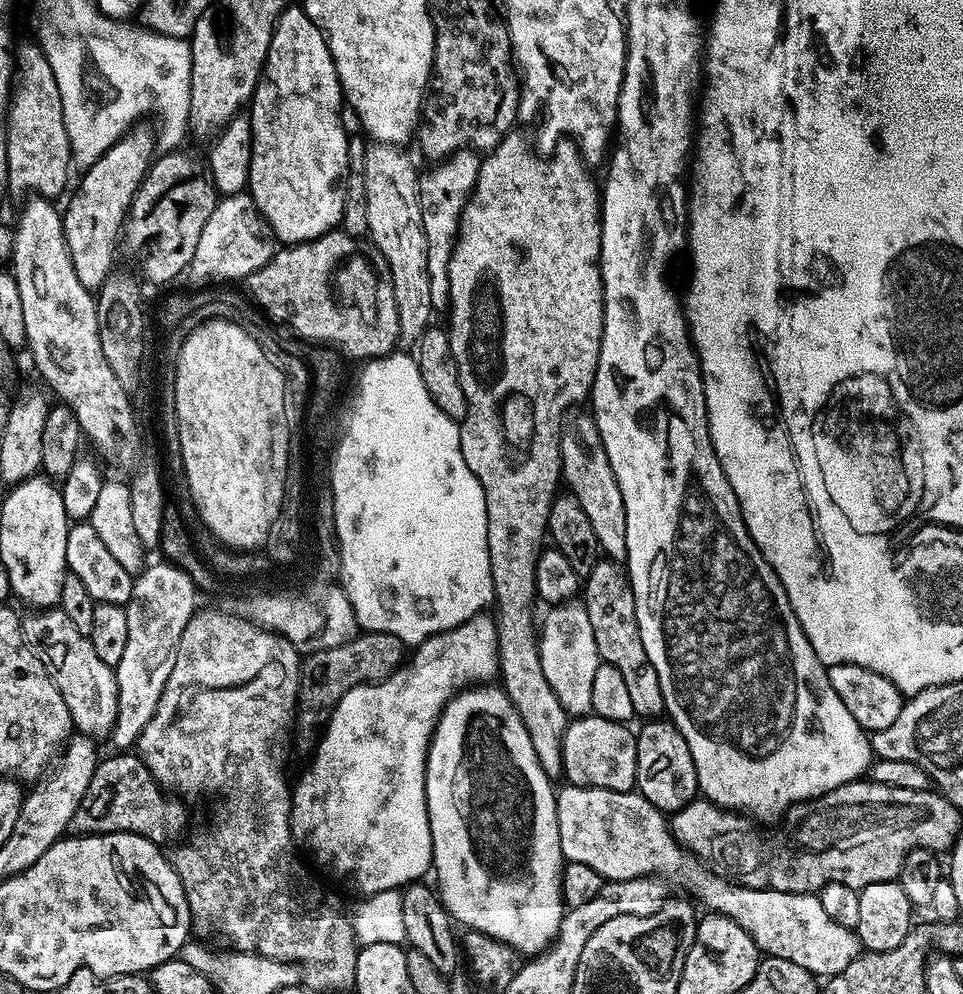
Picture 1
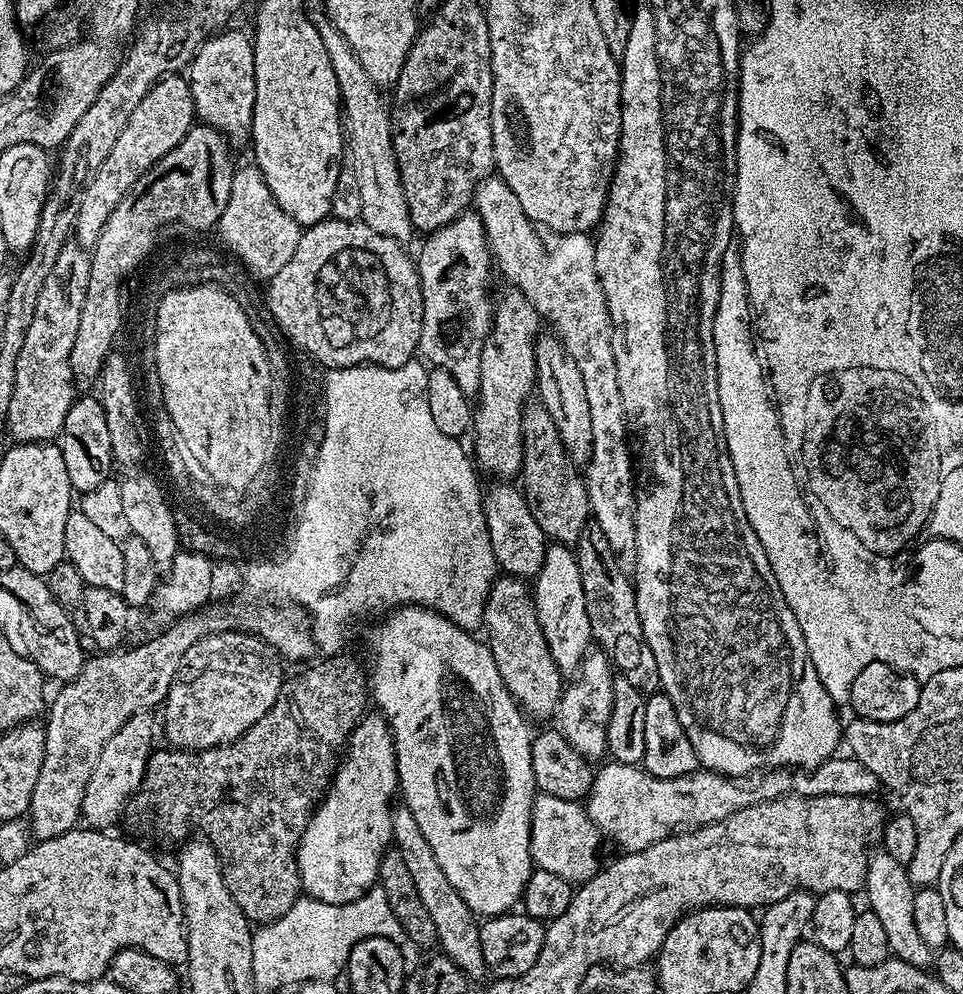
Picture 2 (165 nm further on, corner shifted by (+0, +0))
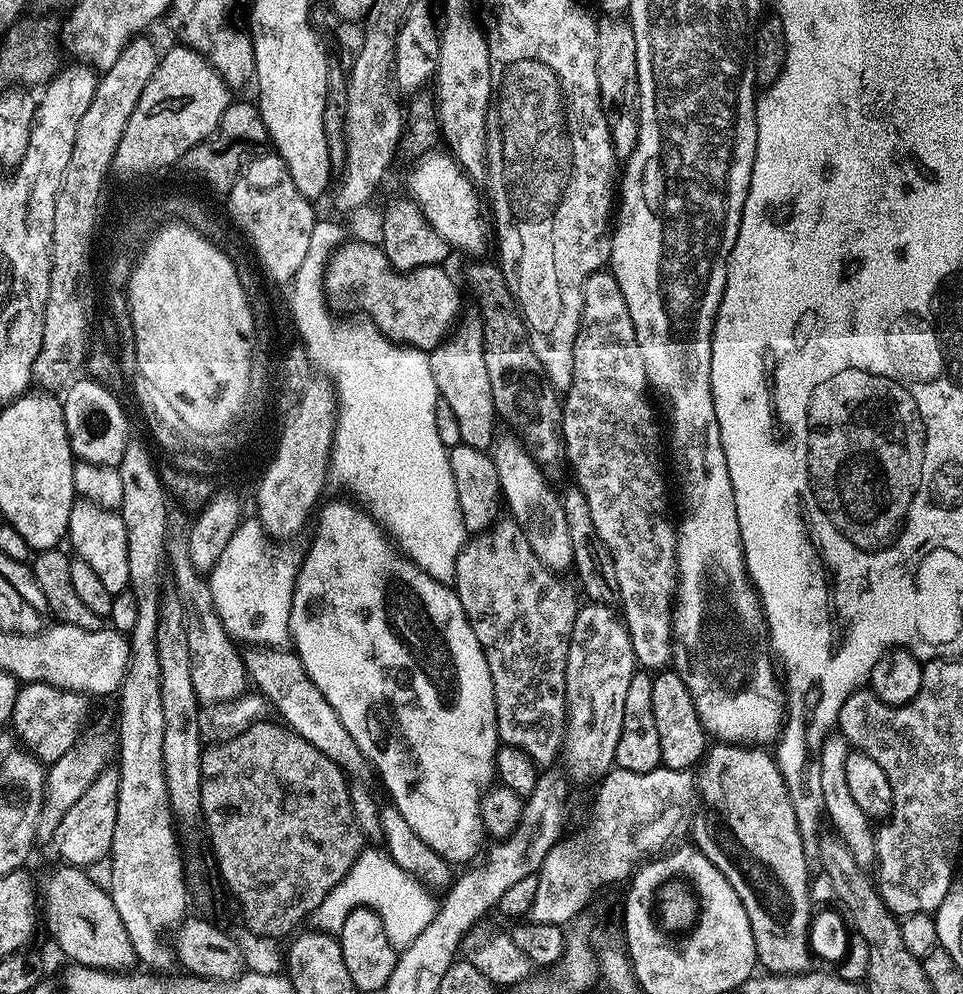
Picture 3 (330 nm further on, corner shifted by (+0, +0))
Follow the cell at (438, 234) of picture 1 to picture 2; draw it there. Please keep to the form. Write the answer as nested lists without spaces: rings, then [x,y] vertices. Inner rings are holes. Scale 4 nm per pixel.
[[[465,210],[423,240],[420,260],[418,256],[415,261],[424,303],[418,352],[431,367],[454,374],[462,394],[472,398],[480,391],[482,350],[494,315],[494,296],[492,300],[488,293],[490,255],[483,220],[475,210]]]

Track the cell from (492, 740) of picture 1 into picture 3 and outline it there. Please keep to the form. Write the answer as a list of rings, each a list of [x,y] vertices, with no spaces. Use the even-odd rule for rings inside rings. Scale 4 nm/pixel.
[[[336,500],[325,506],[320,514],[316,538],[304,556],[304,565],[299,565],[296,589],[290,593],[292,609],[289,612],[287,609],[286,612],[290,636],[292,632],[292,640],[296,643],[294,651],[300,656],[314,685],[318,686],[329,700],[330,706],[358,744],[358,749],[363,752],[375,775],[380,775],[381,782],[392,795],[391,803],[401,812],[402,817],[406,818],[407,825],[450,865],[467,865],[472,862],[467,860],[472,860],[479,854],[480,843],[486,839],[480,801],[497,779],[496,751],[502,746],[496,725],[494,682],[490,678],[490,666],[486,662],[486,654],[482,654],[478,638],[474,638],[474,630],[466,618],[466,610],[462,610],[462,602],[456,596],[455,587],[435,580],[429,572],[422,570],[409,556],[398,550],[397,545],[386,535],[385,529],[373,520],[363,507],[352,502],[347,503]]]

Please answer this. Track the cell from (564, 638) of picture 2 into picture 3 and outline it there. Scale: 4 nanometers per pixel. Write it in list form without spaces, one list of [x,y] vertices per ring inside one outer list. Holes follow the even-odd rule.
[[[515,438],[497,439],[494,444],[494,459],[498,470],[500,495],[503,503],[510,511],[511,519],[526,534],[526,542],[530,542],[530,550],[538,554],[538,558],[552,572],[564,574],[573,567],[574,542],[570,542],[570,526],[566,526],[566,514],[558,492],[548,483],[549,477],[543,468],[539,468],[534,458],[529,455],[524,445]]]

